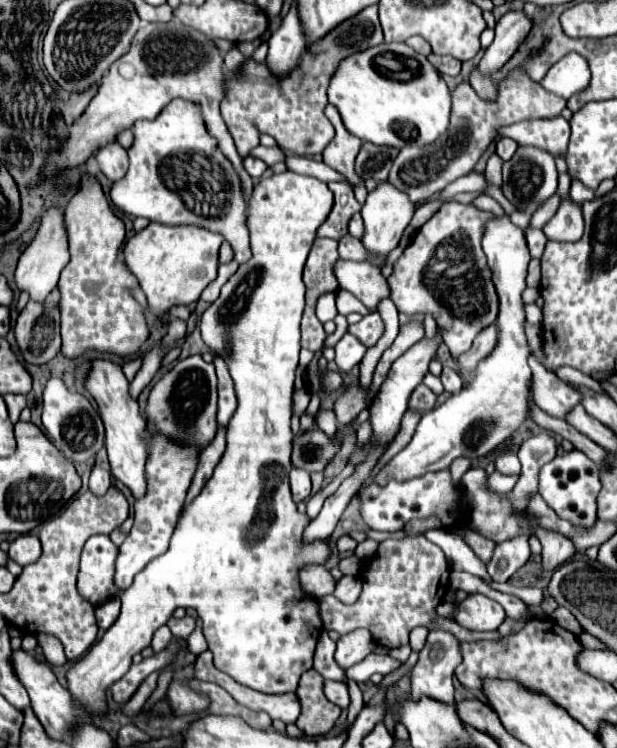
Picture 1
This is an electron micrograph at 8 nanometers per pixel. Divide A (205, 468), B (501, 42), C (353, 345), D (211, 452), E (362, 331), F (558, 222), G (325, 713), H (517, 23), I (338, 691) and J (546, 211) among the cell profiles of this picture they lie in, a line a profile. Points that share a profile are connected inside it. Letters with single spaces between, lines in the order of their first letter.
A D
B H
C
E
F
G
I
J

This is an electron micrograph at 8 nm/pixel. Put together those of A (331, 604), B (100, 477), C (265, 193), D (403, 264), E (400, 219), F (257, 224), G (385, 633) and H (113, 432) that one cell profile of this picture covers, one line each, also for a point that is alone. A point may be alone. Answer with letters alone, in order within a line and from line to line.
A G
B
C F
D
E
H

